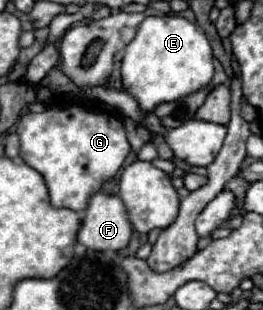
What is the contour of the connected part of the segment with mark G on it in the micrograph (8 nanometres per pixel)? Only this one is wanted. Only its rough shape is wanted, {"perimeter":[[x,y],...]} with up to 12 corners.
{"perimeter":[[61,103],[17,123],[51,205],[87,209],[131,151],[121,115]]}

